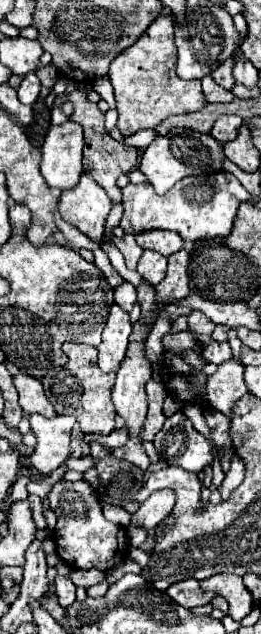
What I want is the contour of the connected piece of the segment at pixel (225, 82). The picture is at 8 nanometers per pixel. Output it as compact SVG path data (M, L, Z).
M229 57L225 63L221 63L221 65L211 73L213 81L219 83L221 87L225 87L225 89L231 89L233 83L235 83L235 79L233 79L233 75L231 75L231 69L233 69L233 57Z

